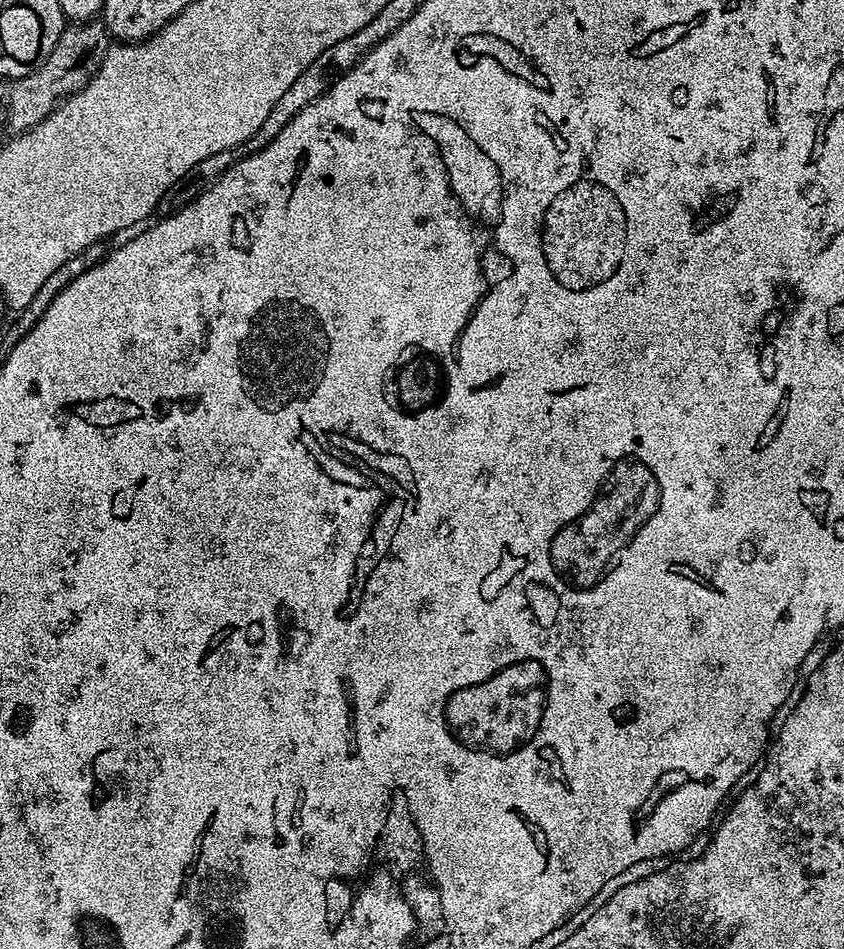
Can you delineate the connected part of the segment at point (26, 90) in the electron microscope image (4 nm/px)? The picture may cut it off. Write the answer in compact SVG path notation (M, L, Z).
M103 19L69 23L62 38L58 38L58 46L54 46L54 50L50 50L50 54L39 61L41 64L37 63L29 76L13 80L7 85L8 97L4 104L8 107L8 124L13 128L11 131L16 134L27 132L38 122L53 115L61 100L77 92L96 75L109 47L110 37Z

